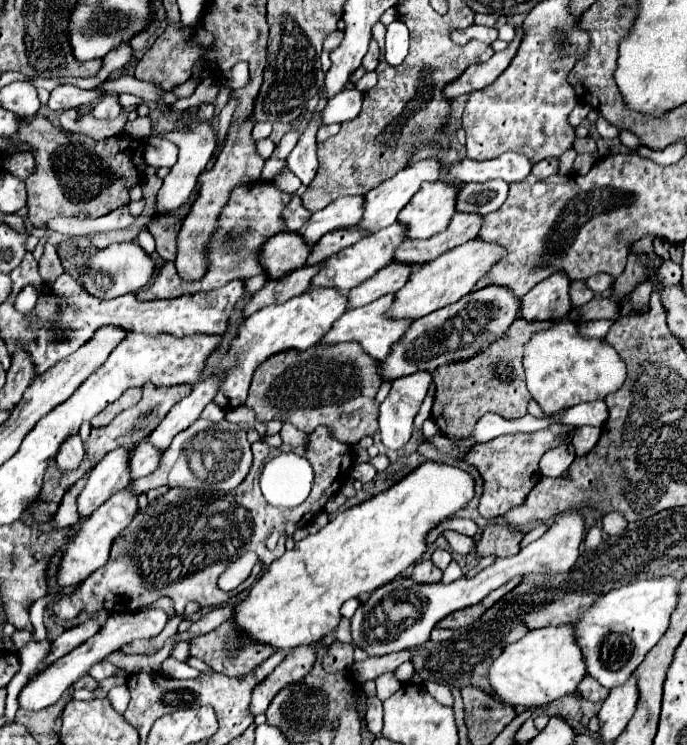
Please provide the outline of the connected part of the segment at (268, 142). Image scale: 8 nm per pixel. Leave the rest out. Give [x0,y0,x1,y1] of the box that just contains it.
[255,138,275,160]

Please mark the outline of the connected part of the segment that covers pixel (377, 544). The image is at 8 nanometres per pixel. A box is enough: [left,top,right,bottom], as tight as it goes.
[225,462,475,654]

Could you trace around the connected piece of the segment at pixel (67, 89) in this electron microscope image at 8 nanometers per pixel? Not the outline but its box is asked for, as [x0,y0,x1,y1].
[47,84,103,112]

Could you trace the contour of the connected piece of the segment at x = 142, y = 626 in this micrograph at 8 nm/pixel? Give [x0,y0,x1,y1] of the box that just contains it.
[19,608,169,710]

